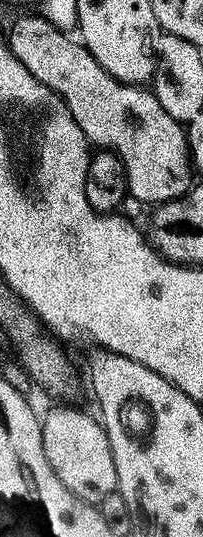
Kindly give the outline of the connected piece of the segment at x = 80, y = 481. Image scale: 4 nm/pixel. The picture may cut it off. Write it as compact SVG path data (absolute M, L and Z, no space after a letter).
M51 408L41 416L43 429L41 442L45 446L45 458L53 466L53 474L61 478L65 490L87 504L98 505L107 494L117 491L117 466L113 466L113 450L109 450L109 438L94 415L79 408Z

